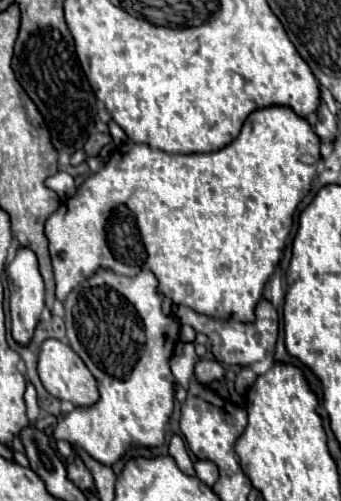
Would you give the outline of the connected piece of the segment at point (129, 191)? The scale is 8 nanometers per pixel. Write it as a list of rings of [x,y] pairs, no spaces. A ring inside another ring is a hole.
[[[270,105],[270,107],[262,107],[256,109],[248,115],[248,119],[242,125],[240,135],[226,147],[222,147],[220,151],[212,151],[212,153],[190,153],[190,155],[174,155],[174,153],[166,153],[160,149],[152,149],[148,145],[136,145],[136,143],[126,143],[122,147],[118,147],[110,159],[106,161],[106,165],[96,171],[94,175],[90,175],[82,187],[78,189],[78,193],[70,199],[66,199],[58,211],[54,211],[48,221],[46,221],[46,237],[50,241],[50,257],[52,257],[52,265],[56,269],[56,299],[64,301],[66,295],[86,277],[90,277],[96,269],[106,267],[112,269],[120,275],[134,275],[140,269],[150,269],[160,283],[160,293],[164,297],[170,297],[176,305],[186,305],[190,309],[194,309],[196,313],[204,313],[210,317],[218,317],[218,319],[226,319],[232,313],[252,321],[254,319],[254,307],[258,303],[258,299],[262,297],[264,285],[270,279],[270,275],[274,273],[274,267],[284,251],[286,239],[290,235],[290,227],[292,227],[292,217],[294,211],[300,203],[300,199],[308,193],[312,179],[316,175],[316,165],[314,163],[304,163],[300,161],[302,155],[310,155],[314,159],[320,159],[320,137],[314,133],[312,125],[308,123],[308,119],[296,115],[290,107],[282,107],[282,105]]]

